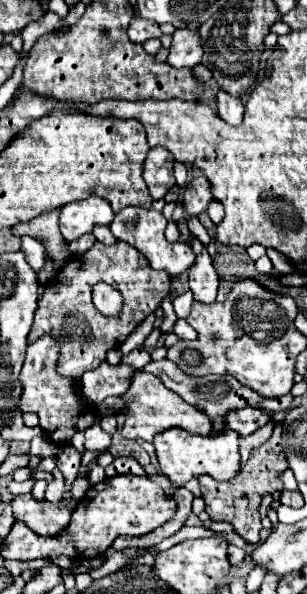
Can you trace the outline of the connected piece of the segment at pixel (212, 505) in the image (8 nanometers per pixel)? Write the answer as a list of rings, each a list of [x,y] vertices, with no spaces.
[[[276,423],[272,437],[258,447],[248,459],[248,463],[240,469],[240,473],[232,481],[216,481],[210,475],[200,475],[200,491],[202,499],[206,501],[206,513],[210,515],[212,521],[230,521],[234,525],[234,531],[240,533],[246,541],[256,543],[260,541],[258,531],[262,529],[260,525],[260,505],[262,497],[266,493],[274,493],[282,489],[282,481],[278,479],[282,471],[288,469],[286,455],[282,449],[282,423]]]

